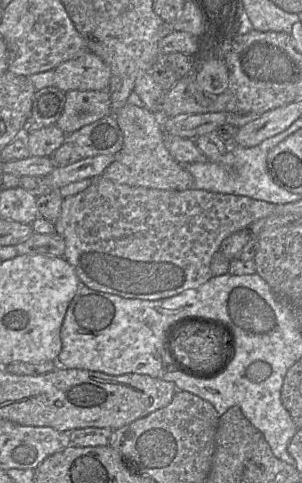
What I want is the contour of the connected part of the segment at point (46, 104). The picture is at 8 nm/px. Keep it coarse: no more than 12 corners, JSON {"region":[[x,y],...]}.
{"region":[[46,87],[33,95],[23,134],[56,124],[65,93]]}

